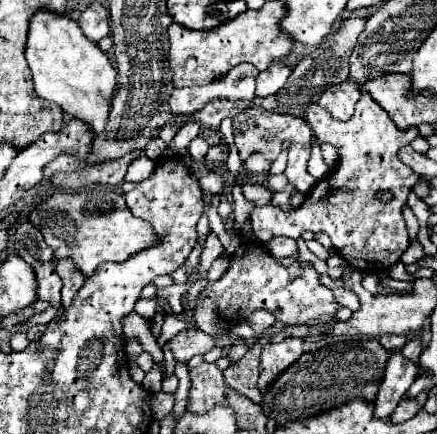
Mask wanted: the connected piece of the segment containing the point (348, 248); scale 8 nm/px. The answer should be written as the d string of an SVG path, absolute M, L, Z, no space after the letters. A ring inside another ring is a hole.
M368 93L360 95L356 111L346 123L332 121L317 103L308 106L306 121L320 143L332 143L338 149L338 163L312 187L312 191L308 191L300 207L290 211L274 205L254 207L250 215L254 237L266 243L276 235L298 239L304 231L326 233L332 239L334 249L354 269L366 273L388 269L400 261L400 255L410 243L402 209L414 183L420 181L420 175L398 159L398 149L410 145L410 141L418 137L418 129L400 131L394 121L390 121L390 115ZM378 189L392 191L392 201L372 203L370 197Z

